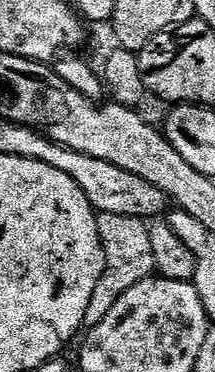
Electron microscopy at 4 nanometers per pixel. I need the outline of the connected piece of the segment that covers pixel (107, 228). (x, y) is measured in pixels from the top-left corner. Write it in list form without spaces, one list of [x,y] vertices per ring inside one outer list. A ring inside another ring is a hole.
[[[105,212],[99,213],[96,221],[100,241],[104,247],[106,266],[102,270],[102,278],[98,278],[98,286],[94,286],[94,295],[91,296],[90,303],[86,305],[85,329],[98,326],[98,322],[106,318],[106,313],[114,307],[114,302],[118,302],[118,298],[126,294],[130,286],[138,286],[138,282],[147,280],[156,272],[154,250],[150,247],[150,227],[145,221],[126,218],[126,214],[106,214]]]

